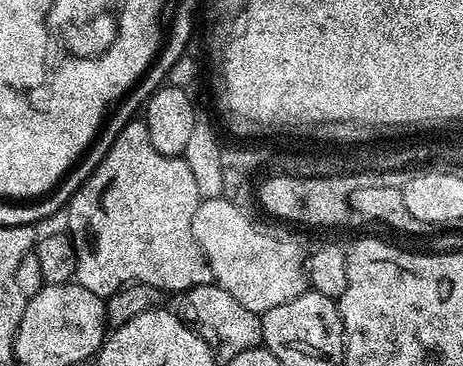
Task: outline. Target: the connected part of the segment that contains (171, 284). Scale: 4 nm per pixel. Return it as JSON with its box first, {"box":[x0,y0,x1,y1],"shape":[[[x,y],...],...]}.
{"box":[64,119,215,298],"shape":[[[131,119],[124,126],[124,130],[120,130],[116,142],[112,142],[108,154],[104,154],[100,166],[96,166],[96,170],[82,183],[80,190],[70,199],[69,204],[64,209],[64,217],[66,216],[67,224],[65,227],[68,229],[70,239],[74,241],[74,249],[76,250],[76,262],[78,263],[77,283],[82,284],[88,290],[92,290],[92,294],[103,298],[112,295],[117,288],[122,287],[124,284],[135,282],[156,286],[163,293],[174,292],[173,294],[181,294],[196,286],[215,283],[212,266],[206,261],[205,254],[200,250],[200,246],[195,242],[192,234],[192,214],[196,214],[199,203],[200,197],[196,190],[196,178],[192,178],[192,170],[188,170],[185,159],[182,156],[160,154],[160,150],[156,150],[156,146],[152,146],[152,138],[148,138],[148,126],[145,119]]]}

